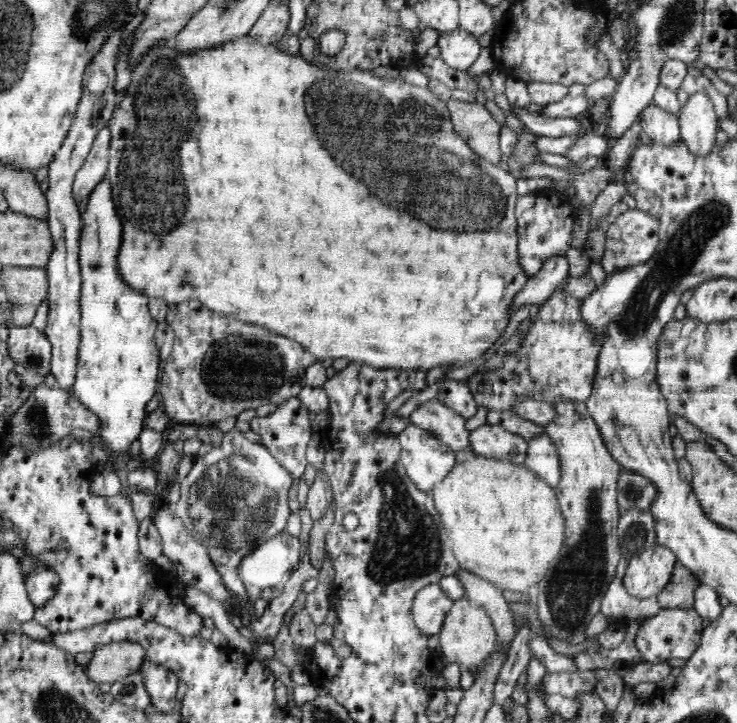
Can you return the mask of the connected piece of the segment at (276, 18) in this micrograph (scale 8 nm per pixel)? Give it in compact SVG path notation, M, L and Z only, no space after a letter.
M288 4L268 5L248 31L247 36L257 40L262 46L277 44L287 32L289 19Z

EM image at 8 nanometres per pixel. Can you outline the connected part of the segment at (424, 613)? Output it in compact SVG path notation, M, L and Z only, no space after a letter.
M434 583L418 591L411 613L416 626L434 641L452 606L454 601L444 594L438 583Z

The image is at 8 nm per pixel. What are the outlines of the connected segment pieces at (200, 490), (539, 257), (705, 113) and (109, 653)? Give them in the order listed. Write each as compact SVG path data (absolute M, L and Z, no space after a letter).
M234 427L226 432L221 446L196 457L190 472L180 482L181 496L172 511L194 540L207 549L212 563L232 591L234 602L228 612L237 612L237 602L247 598L238 572L242 560L270 538L287 532L288 518L292 514L288 494L294 480L264 445L250 442Z
M533 189L527 191L516 200L516 222L518 231L518 257L528 276L534 276L544 263L556 253L564 253L570 249L572 227L576 214L565 205L554 208L556 196L548 194L550 190Z
M706 90L689 94L684 106L679 108L680 138L696 155L705 155L716 146L719 118L714 103Z
M112 641L94 651L86 673L99 685L112 684L120 677L127 677L141 669L146 649L138 642Z

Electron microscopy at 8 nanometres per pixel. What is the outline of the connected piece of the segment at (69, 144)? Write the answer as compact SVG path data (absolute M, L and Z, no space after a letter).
M118 30L112 34L90 64L82 84L82 98L78 104L76 116L70 126L67 137L62 146L55 152L54 158L48 164L49 187L46 190L48 207L48 224L54 252L46 266L48 286L49 310L45 333L52 349L51 372L56 378L60 390L70 392L76 380L78 370L78 352L80 350L81 306L79 303L82 288L80 272L80 238L82 238L83 204L74 197L74 180L83 162L88 156L96 133L103 128L115 112L116 95L114 84L116 81L116 54L122 44L122 32Z

